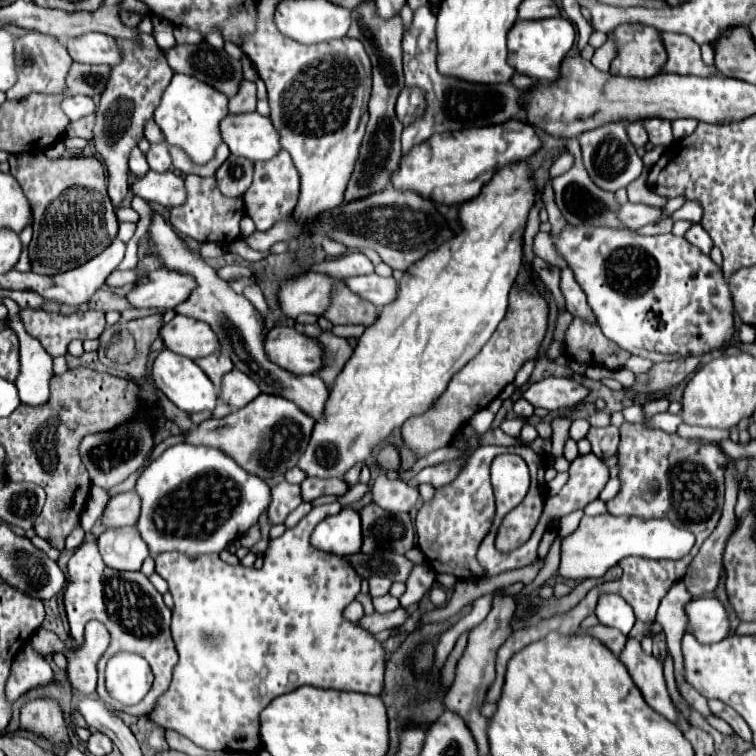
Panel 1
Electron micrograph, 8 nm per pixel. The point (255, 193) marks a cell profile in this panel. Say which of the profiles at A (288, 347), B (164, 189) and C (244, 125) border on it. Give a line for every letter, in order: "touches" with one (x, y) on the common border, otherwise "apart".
A: apart
B: apart
C: touches (269, 158)

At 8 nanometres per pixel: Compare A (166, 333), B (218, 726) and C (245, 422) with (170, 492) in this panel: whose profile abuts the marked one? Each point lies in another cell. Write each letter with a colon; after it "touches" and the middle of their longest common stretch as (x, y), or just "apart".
A: apart
B: touches (186, 554)
C: touches (227, 456)

